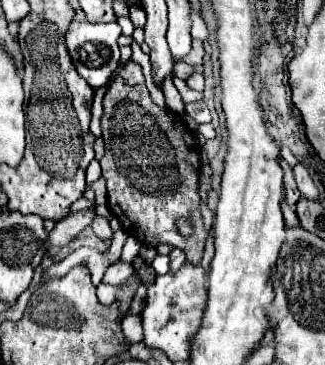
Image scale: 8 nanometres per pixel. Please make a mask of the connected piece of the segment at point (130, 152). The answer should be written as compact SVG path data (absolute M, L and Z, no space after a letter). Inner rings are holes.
M128 61L104 95L102 139L106 153L100 159L108 189L108 209L124 231L148 247L174 245L184 251L186 261L198 265L206 242L206 227L200 215L200 143L180 115L160 109L148 89L142 67ZM186 217L194 223L194 235L182 237L174 221Z

